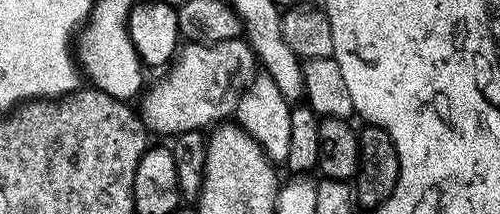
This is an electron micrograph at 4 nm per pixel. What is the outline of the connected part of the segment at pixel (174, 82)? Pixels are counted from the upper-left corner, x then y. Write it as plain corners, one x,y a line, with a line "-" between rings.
240,36
226,41
186,44
168,66
169,75
144,90
139,116
146,130
166,133
169,139
192,129
208,130
234,116
237,102
258,69
252,47

